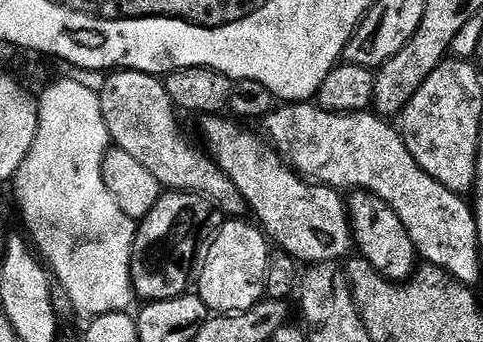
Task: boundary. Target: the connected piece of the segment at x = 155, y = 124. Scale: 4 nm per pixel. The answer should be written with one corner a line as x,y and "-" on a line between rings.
114,70
98,92
100,110
113,143
132,154
156,177
166,190
205,194
223,209
240,204
240,193
233,180
218,167
211,157
186,142
178,129
176,105
170,99
165,83
149,72

